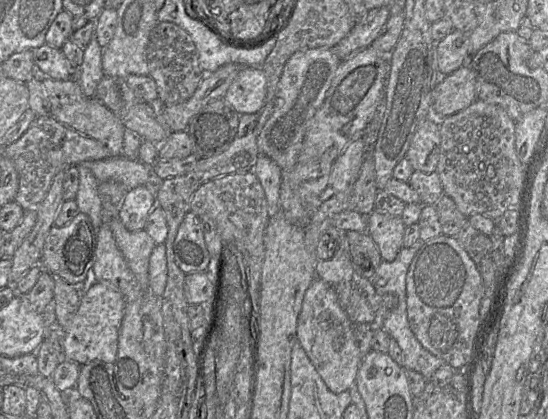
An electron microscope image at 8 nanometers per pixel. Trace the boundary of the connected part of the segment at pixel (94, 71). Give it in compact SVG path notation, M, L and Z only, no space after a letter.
M95 32L84 49L83 63L77 73L74 70L73 78L78 81L84 94L90 98L95 97L96 88L105 75L102 69L102 52L103 48L98 43Z

